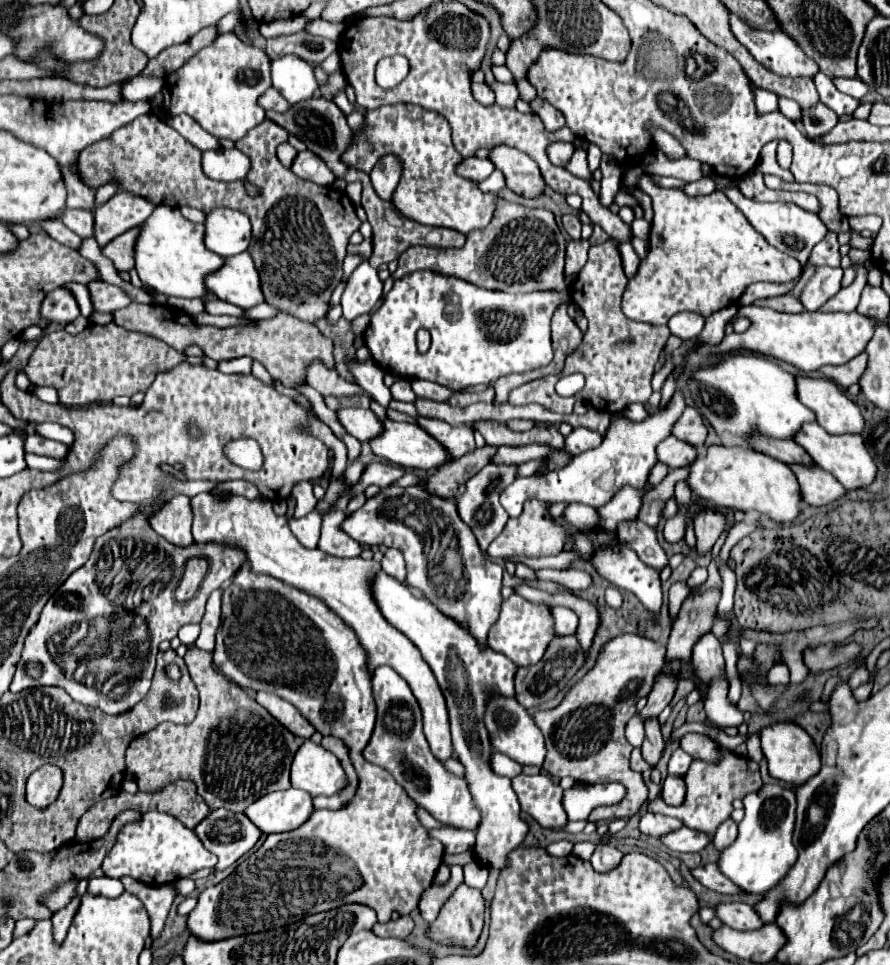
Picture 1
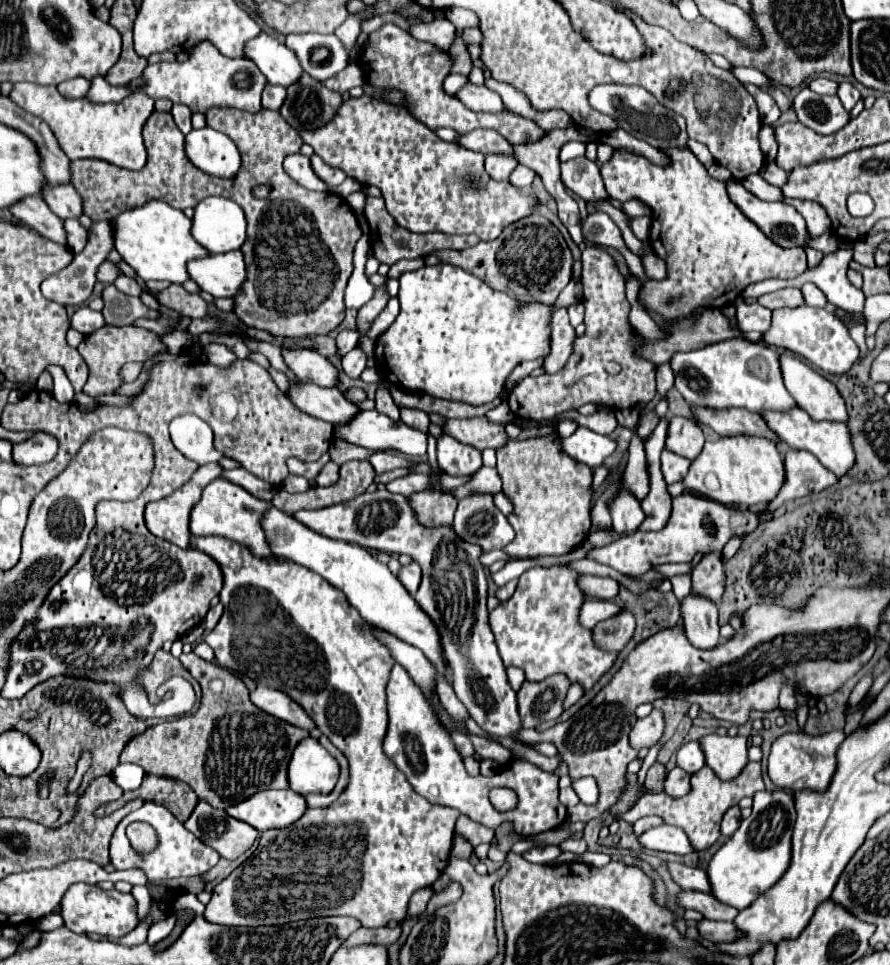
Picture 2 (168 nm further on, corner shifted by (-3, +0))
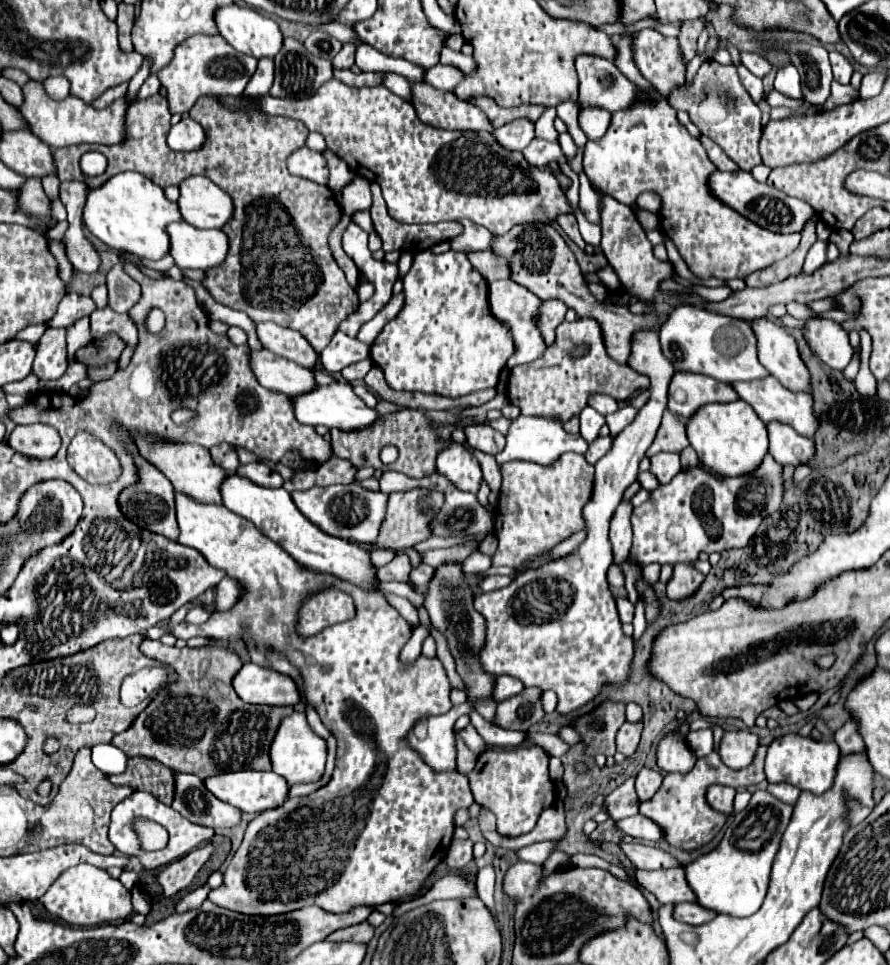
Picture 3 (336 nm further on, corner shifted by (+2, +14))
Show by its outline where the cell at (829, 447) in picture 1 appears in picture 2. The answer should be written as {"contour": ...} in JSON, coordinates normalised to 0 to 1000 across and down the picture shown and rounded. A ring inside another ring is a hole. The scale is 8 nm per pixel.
{"contour":[[[891,423],[887,427],[857,427],[860,437],[866,441],[866,446],[891,466],[907,466],[918,477],[929,483],[940,495],[949,493],[952,487],[961,483],[961,464],[956,460],[956,448],[949,439],[934,439],[934,437],[916,437],[909,433],[909,429],[900,423]]]}

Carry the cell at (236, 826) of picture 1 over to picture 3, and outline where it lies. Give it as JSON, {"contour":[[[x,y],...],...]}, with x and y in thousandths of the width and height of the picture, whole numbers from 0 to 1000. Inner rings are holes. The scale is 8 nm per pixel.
{"contour":[[[196,800],[196,804],[193,837],[207,848],[234,858],[261,858],[270,852],[270,841],[236,823],[222,804],[209,800]]]}

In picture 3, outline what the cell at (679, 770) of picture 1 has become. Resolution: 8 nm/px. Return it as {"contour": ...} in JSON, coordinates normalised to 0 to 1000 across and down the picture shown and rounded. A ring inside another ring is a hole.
{"contour":[[[793,754],[793,756],[784,756],[784,759],[773,759],[771,763],[771,769],[773,773],[778,775],[778,779],[789,785],[789,783],[796,783],[800,779],[800,773],[802,773],[802,765],[800,765],[800,754]]]}

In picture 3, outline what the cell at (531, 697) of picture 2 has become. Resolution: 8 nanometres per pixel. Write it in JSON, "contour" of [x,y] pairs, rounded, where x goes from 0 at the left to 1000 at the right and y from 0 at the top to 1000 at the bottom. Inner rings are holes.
{"contour":[[[591,713],[582,721],[562,727],[553,750],[569,756],[593,756],[611,742],[607,721],[604,713]]]}

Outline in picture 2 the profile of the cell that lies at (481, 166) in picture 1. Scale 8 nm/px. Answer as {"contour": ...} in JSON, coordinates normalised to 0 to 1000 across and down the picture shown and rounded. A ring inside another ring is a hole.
{"contour":[[[561,160],[545,162],[545,176],[554,187],[570,187],[581,170],[583,168],[576,162],[561,162]]]}

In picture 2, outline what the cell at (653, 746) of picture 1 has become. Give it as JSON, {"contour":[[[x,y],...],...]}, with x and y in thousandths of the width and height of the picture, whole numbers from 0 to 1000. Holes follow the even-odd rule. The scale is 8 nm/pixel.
{"contour":[[[738,788],[729,798],[725,806],[725,815],[729,821],[743,821],[745,819],[745,808],[747,808],[747,794]]]}

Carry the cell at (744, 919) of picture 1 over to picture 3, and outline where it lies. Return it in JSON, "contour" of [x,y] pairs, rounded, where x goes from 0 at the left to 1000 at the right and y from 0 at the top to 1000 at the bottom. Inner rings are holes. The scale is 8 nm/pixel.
{"contour":[[[766,899],[748,902],[712,902],[715,914],[737,928],[742,937],[762,937],[762,935],[782,935],[775,918],[771,916]]]}

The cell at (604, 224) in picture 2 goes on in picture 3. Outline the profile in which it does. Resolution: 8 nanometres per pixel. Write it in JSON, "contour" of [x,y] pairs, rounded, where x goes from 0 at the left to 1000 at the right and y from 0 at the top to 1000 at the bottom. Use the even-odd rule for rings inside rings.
{"contour":[[[652,176],[649,180],[652,184],[652,216],[656,218],[656,224],[663,230],[672,230],[674,228],[674,209],[672,209],[672,201],[667,201],[658,180]]]}

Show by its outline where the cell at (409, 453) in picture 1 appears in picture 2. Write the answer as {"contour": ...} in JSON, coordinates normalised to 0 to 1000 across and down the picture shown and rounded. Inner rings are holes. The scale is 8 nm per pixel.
{"contour":[[[424,425],[403,427],[399,435],[388,441],[376,441],[376,446],[381,454],[415,466],[446,466],[462,475],[480,470],[480,452],[473,446],[451,435],[444,437]]]}

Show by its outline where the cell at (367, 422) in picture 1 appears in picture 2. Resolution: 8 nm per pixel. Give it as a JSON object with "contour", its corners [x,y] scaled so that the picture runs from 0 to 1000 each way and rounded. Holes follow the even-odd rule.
{"contour":[[[334,398],[325,404],[325,415],[340,427],[372,439],[392,439],[403,423],[388,415],[381,402],[361,402],[354,398]]]}

